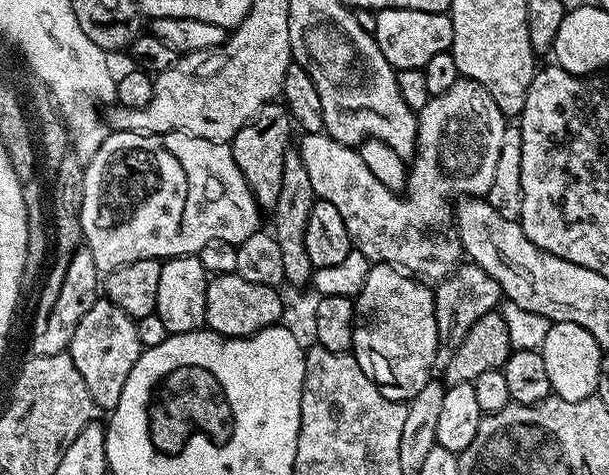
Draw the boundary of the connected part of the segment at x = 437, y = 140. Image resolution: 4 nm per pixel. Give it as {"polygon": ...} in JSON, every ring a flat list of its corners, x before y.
{"polygon":[[462,77,453,89,449,89,449,93,430,96,417,113,417,118,419,128,415,153,409,163,404,195,385,189,385,185,381,185,381,181,365,169,365,161,361,161,354,146,338,143,326,133,304,134,303,140,297,143,297,150,316,196,329,201,329,205,334,205,337,213,341,213,354,250,365,253,372,264,389,263,420,280,442,281,455,274,460,266,459,259,464,258,459,230,455,228,453,201,460,197,486,196,489,185,493,185,493,172,497,169,497,157,501,157,501,141,509,123,501,109,497,109,497,101,493,101,490,91,486,91,477,81]]}

